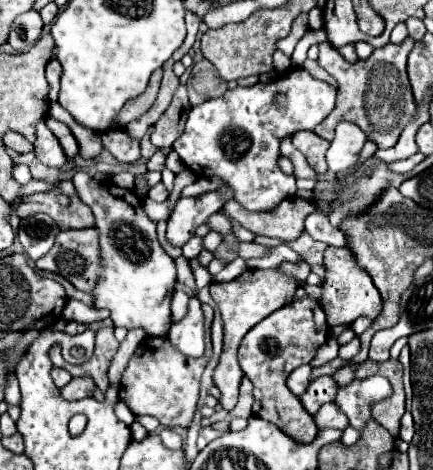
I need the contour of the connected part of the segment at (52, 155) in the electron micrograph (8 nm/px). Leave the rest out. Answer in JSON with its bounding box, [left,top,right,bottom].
[35,120,67,168]

